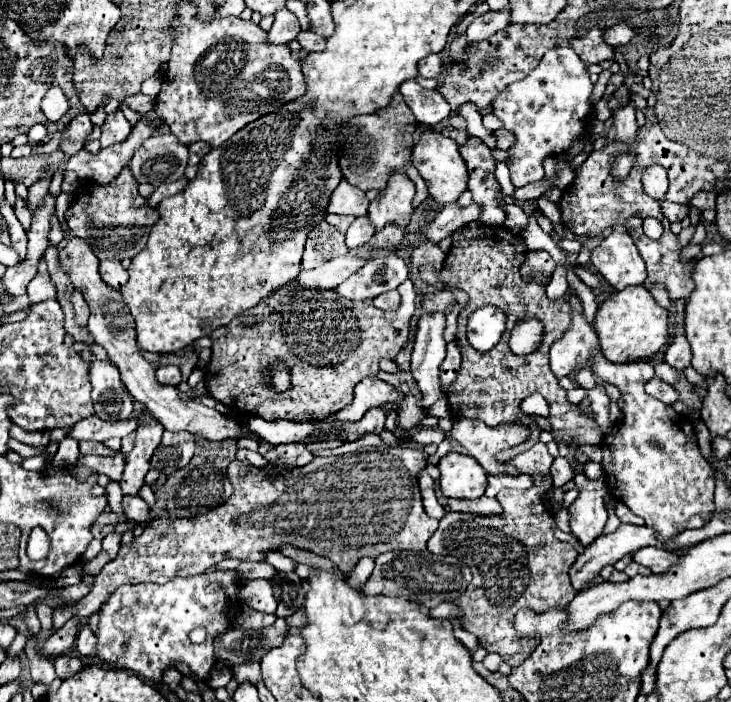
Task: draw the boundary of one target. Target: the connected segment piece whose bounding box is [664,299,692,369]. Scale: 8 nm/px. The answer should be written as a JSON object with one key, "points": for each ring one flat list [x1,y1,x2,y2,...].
{"points":[[676,299,676,323,674,323,674,337,666,349,666,363,672,365,674,369,686,369,690,365,690,345,688,339,684,337,684,307,686,299]]}

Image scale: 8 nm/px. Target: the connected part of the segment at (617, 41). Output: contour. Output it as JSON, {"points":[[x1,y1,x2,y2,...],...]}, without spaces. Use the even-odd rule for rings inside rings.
{"points":[[618,23,618,25,610,27,610,29,606,29,602,39,604,39,608,45,618,47,618,45,626,45,626,43,630,43,630,39,632,39,632,37,634,37,632,27,630,27,630,25,626,25,626,23]]}

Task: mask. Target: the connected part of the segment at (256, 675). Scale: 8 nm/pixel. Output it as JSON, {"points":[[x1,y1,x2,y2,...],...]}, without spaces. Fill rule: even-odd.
{"points":[[246,661,242,665,236,665,232,671,238,677,238,683,250,681,250,683,256,685,258,679,260,679,260,663,258,661]]}

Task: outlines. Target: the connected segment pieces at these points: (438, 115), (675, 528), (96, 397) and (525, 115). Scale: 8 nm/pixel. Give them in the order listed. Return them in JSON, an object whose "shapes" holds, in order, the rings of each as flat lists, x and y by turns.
{"shapes":[[[414,79,402,83,400,93,404,95,418,123,436,125,450,115,450,105,444,101,444,97,440,97,438,91,428,91,420,87]],[[570,295,570,305,572,327,550,347,550,367,554,375,566,377,574,369,582,369,590,363,592,373,600,381,616,385,626,403,622,409,622,423,616,423,612,433,600,443,604,453,602,467,610,493,634,515,642,517,646,527,656,529,658,541,676,537,676,533,684,529,706,525,714,509,714,477,712,467,700,453,692,419,644,393,644,385,654,377,652,365,646,361,624,365,606,361,592,325,588,325,582,315,582,303,576,295]],[[92,361,90,369,92,381,92,401,96,417,104,421,122,421,132,415,132,395,120,381,116,365,104,361]],[[556,47,544,53,538,67,534,67,524,79,508,85,492,103,494,115,504,123,508,131,516,135,516,143,510,153,510,175,514,187,524,187,544,177,542,159,546,155,558,155,566,151,582,131,588,129,590,103,588,97,594,85,584,63,570,47]]]}

